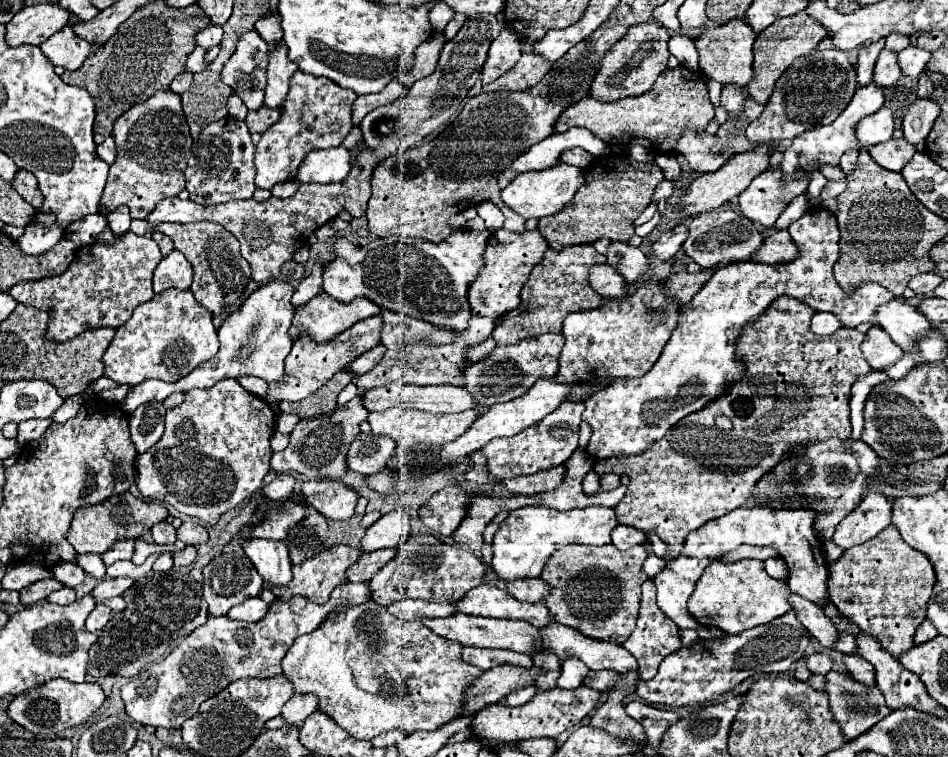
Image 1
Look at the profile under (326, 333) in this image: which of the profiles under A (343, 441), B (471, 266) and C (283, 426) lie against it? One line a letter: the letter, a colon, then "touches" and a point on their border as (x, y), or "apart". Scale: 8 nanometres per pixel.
A: apart
B: touches (353, 299)
C: apart

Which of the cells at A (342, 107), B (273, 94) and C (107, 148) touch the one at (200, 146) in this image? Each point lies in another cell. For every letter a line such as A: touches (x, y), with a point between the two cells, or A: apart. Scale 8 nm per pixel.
A: touches (254, 167)
B: apart
C: apart

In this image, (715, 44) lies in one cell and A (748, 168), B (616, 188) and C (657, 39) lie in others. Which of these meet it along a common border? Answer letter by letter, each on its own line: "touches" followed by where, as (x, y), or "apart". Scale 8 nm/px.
A: apart
B: apart
C: apart

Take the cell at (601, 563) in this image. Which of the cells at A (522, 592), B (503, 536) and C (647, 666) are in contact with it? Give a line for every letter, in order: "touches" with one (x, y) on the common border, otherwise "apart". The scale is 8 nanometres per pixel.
A: touches (547, 588)
B: touches (568, 545)
C: touches (638, 611)

